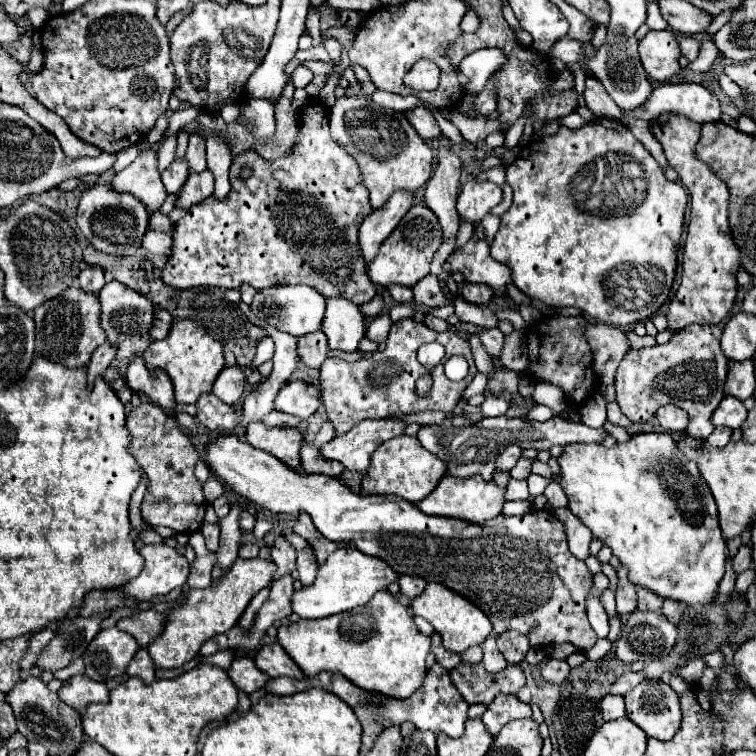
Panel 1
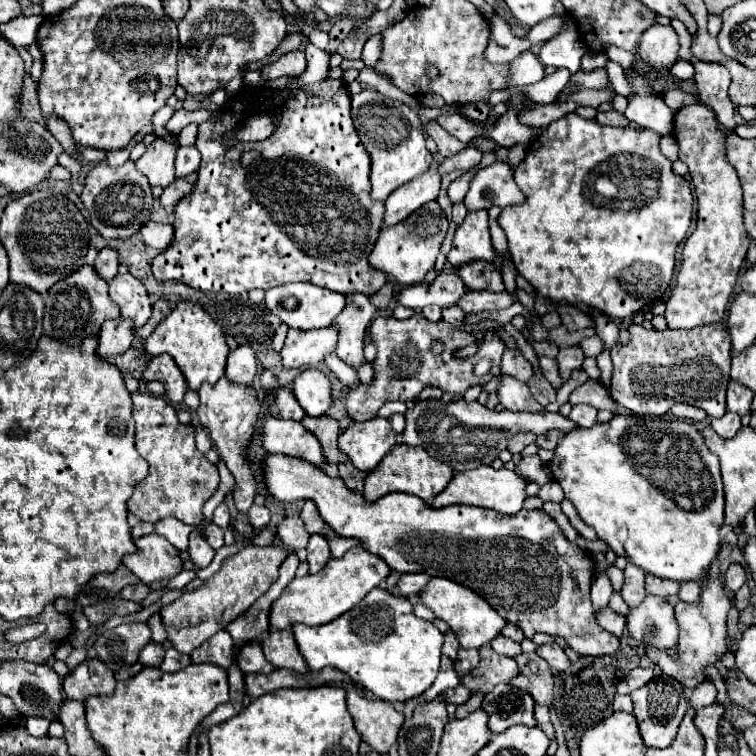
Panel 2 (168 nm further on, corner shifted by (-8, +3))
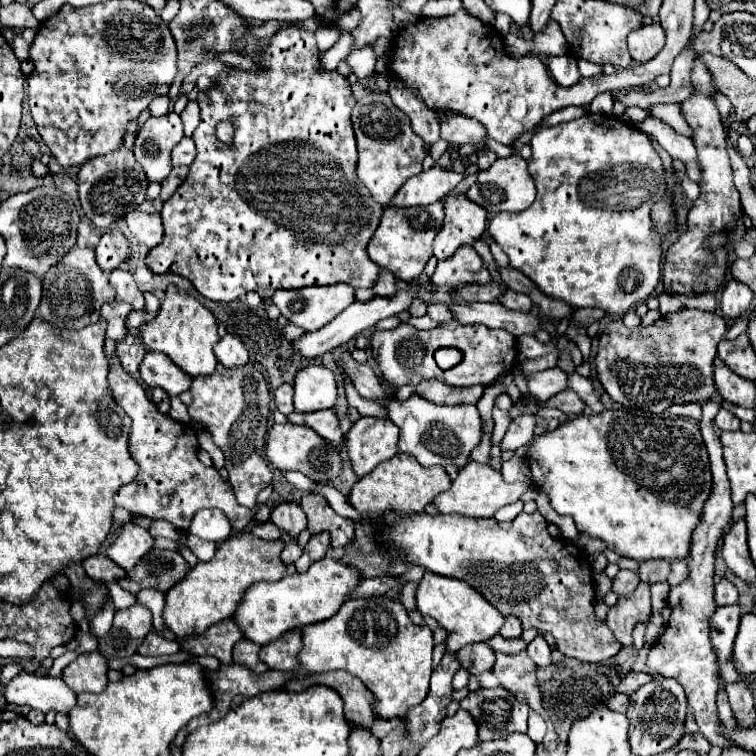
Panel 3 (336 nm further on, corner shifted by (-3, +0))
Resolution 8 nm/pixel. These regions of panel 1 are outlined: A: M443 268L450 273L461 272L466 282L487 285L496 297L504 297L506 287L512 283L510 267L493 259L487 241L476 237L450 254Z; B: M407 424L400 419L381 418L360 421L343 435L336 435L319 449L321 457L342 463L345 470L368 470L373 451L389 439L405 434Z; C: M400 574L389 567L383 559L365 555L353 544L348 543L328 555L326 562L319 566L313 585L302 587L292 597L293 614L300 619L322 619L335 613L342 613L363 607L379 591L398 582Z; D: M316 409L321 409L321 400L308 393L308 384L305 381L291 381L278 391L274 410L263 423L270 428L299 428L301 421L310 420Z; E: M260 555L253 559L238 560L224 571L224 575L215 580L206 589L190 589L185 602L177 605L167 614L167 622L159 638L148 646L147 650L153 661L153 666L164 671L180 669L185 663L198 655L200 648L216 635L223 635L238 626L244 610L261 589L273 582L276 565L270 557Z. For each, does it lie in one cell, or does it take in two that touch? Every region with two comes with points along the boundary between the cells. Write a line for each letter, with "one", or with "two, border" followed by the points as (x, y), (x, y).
A: one
B: one
C: one
D: two, border (274, 410), (292, 414), (301, 420)
E: one

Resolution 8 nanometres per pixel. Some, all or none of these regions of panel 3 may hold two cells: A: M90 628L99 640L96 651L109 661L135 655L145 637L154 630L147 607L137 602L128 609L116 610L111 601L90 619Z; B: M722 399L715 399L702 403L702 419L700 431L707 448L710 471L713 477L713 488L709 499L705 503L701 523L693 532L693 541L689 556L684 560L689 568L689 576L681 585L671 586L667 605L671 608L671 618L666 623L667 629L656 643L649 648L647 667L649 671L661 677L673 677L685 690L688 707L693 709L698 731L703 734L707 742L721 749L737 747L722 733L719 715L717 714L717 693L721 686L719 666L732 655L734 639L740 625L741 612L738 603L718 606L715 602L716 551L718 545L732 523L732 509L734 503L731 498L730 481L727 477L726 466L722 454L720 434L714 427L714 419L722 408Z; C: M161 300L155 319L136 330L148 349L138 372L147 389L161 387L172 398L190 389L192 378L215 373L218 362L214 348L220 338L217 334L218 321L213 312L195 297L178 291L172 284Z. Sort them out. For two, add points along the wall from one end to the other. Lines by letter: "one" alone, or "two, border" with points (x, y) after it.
A: two, border (116, 610), (111, 626), (100, 640)
B: two, border (718, 606), (709, 620), (709, 635), (711, 646), (715, 651), (719, 664)
C: two, border (148, 350), (162, 352), (191, 378)

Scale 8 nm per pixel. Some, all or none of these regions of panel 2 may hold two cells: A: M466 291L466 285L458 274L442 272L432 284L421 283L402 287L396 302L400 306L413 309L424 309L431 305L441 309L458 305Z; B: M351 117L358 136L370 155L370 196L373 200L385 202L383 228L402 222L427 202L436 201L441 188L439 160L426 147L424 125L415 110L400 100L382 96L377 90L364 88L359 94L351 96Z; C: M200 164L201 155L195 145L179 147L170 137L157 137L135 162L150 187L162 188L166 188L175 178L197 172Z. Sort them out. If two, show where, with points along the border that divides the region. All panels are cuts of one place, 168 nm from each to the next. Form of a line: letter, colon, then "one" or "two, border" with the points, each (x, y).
A: one
B: two, border (434, 156), (426, 171), (399, 186), (385, 201)
C: two, border (178, 146), (174, 156), (174, 174), (176, 177)

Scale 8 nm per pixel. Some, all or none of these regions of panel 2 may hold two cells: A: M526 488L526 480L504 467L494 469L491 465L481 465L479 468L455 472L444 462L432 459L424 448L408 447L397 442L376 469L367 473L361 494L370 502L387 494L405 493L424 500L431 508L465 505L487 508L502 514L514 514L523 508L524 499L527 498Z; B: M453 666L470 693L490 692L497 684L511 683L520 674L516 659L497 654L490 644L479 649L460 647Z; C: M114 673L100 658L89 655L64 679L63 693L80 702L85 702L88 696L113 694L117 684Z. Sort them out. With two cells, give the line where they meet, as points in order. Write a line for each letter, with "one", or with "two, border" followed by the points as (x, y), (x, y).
A: two, border (455, 472), (445, 487), (428, 502)
B: two, border (479, 649), (479, 660), (476, 665), (460, 676)
C: one

